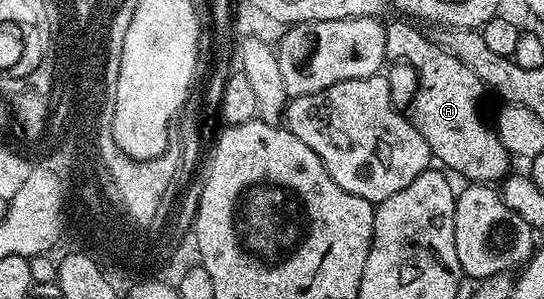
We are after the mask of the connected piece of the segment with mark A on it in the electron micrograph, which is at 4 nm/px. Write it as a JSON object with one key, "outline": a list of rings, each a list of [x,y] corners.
{"outline":[[[405,19],[397,20],[401,21],[388,22],[385,25],[385,56],[410,64],[418,73],[418,91],[414,95],[411,106],[411,120],[419,135],[423,135],[423,139],[428,143],[430,154],[436,160],[438,157],[442,161],[440,164],[446,170],[454,169],[455,172],[462,173],[466,177],[464,180],[469,183],[497,183],[509,176],[511,154],[505,150],[503,143],[497,137],[496,128],[492,124],[484,125],[481,122],[481,113],[477,110],[477,100],[480,99],[481,93],[483,94],[481,80],[468,67],[463,67],[459,59],[447,55],[447,51],[443,51],[426,34],[424,37],[416,29],[418,28],[416,24]]]}

